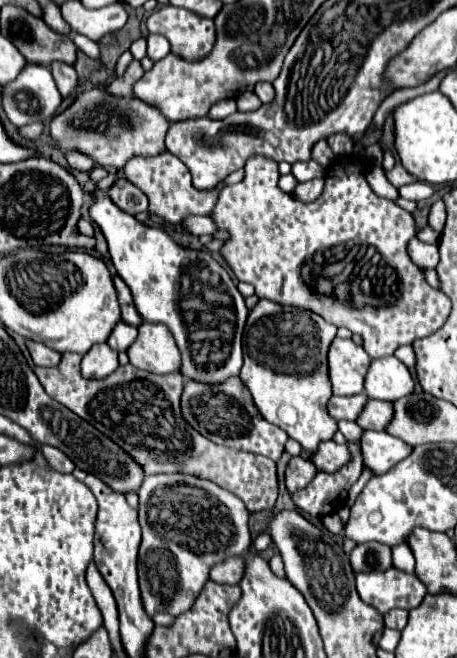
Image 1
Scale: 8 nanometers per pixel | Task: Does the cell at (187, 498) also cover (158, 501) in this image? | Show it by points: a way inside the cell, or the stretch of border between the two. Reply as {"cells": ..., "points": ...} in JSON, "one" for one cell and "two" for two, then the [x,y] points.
{"cells":"one","points":[[172,497]]}

